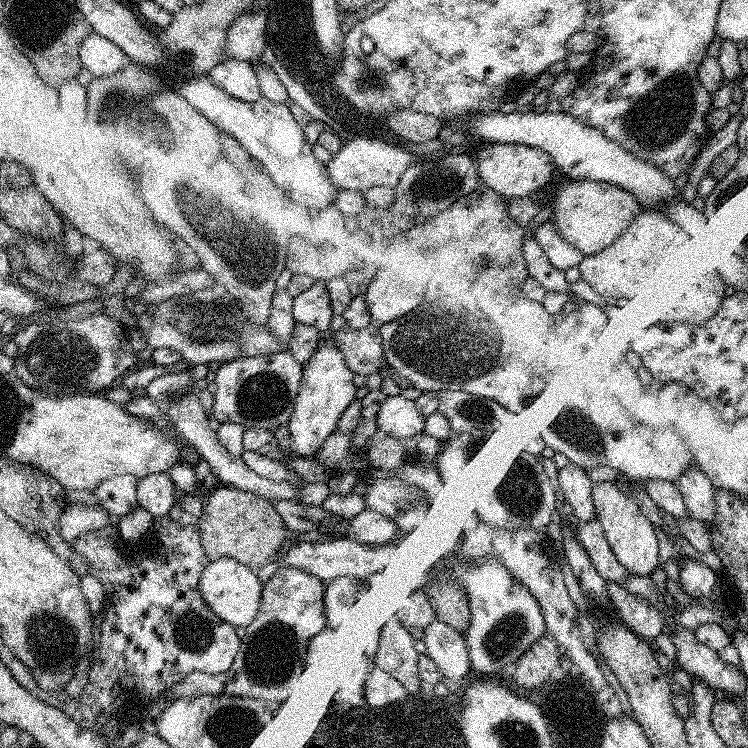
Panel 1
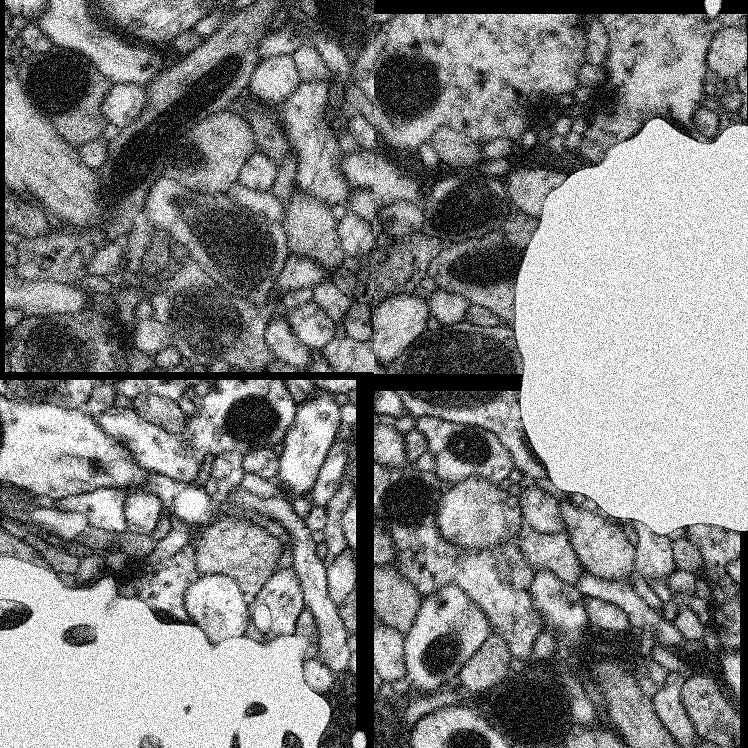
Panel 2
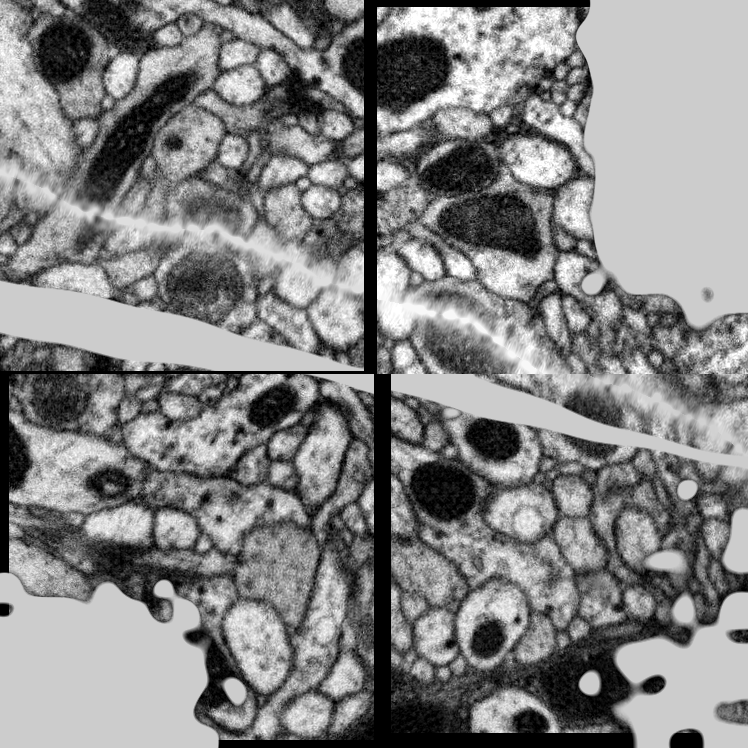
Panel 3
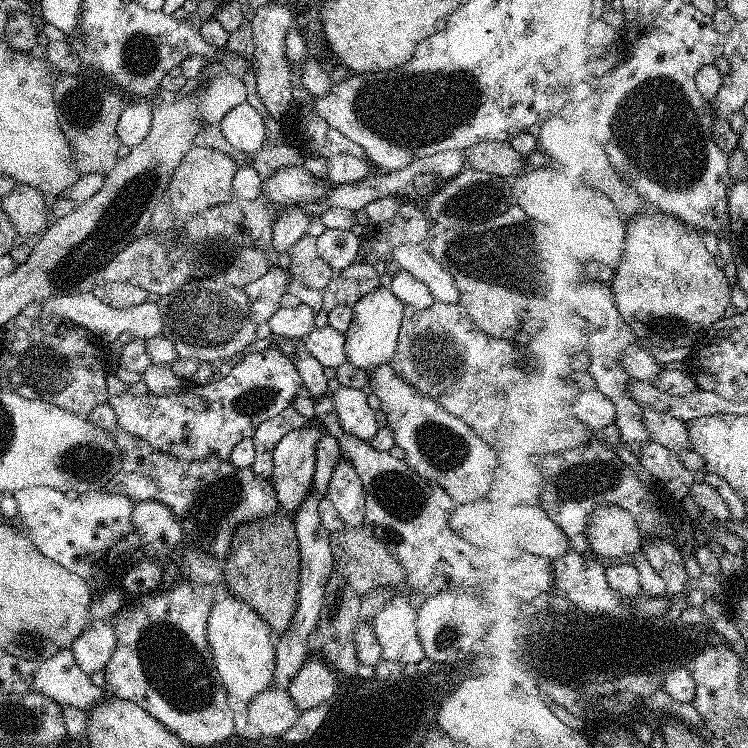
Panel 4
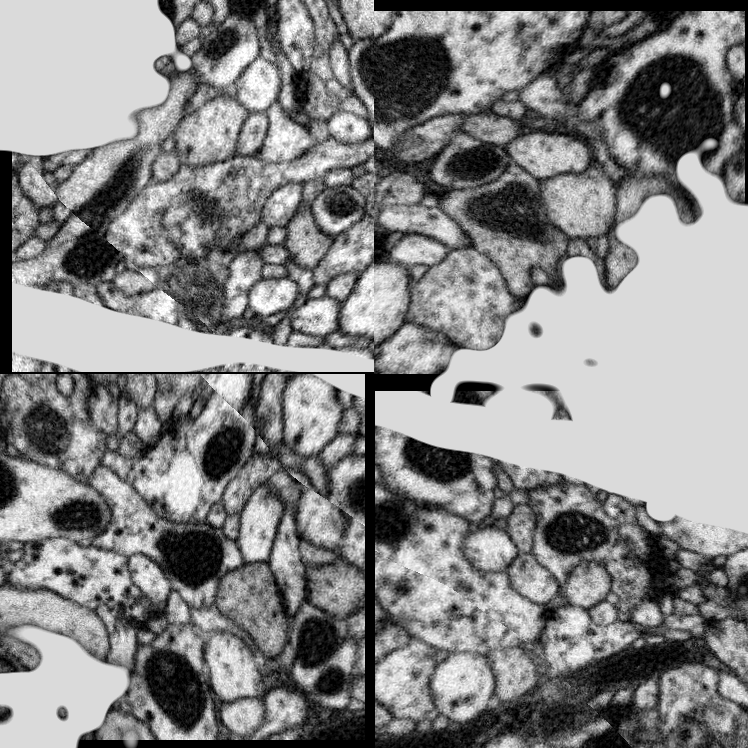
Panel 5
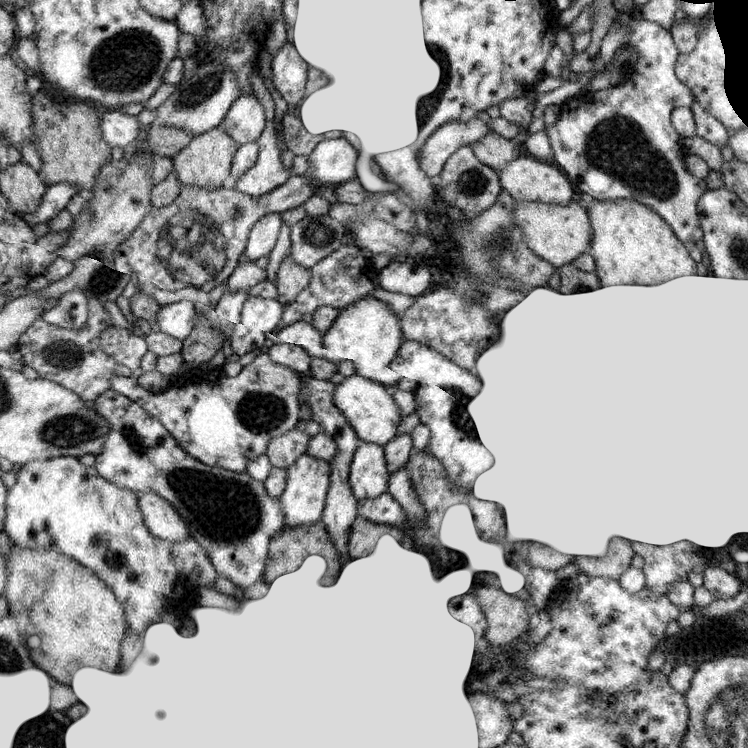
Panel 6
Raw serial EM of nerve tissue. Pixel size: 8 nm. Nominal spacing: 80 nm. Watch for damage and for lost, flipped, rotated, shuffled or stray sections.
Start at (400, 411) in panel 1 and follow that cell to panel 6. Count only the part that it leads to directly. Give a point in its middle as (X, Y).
(369, 404)

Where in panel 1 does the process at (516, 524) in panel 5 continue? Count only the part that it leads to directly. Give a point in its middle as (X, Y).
(575, 484)

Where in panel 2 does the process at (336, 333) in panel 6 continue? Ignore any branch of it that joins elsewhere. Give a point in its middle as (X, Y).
(395, 325)

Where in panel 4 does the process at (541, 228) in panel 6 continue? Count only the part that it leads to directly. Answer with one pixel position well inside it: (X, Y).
(585, 226)

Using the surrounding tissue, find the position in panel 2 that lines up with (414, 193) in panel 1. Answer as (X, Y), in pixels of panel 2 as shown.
(446, 215)

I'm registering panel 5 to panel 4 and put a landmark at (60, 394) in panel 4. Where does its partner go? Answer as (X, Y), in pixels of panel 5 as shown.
(68, 455)

